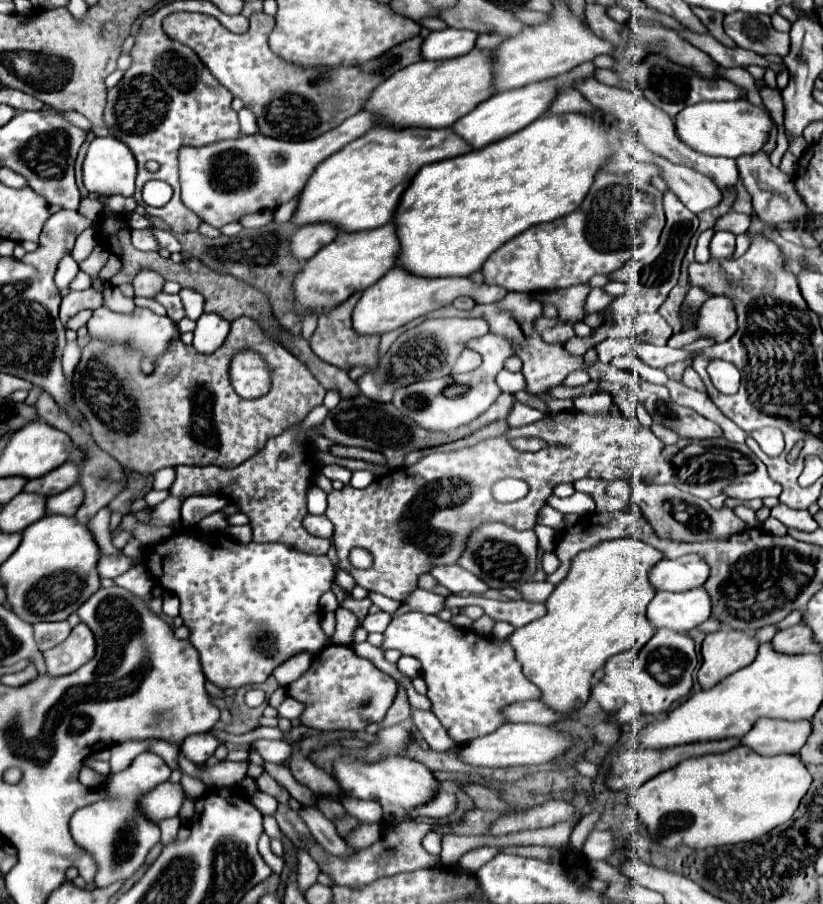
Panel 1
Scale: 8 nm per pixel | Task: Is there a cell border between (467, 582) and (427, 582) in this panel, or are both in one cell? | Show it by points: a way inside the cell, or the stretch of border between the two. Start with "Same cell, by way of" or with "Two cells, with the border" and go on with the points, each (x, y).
Two cells, with the border (430, 573), (442, 586), (448, 588), (451, 594)

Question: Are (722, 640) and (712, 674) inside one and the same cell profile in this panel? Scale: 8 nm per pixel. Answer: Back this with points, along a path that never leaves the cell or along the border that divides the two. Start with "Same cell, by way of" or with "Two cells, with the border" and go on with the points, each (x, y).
Same cell, by way of (714, 657)

